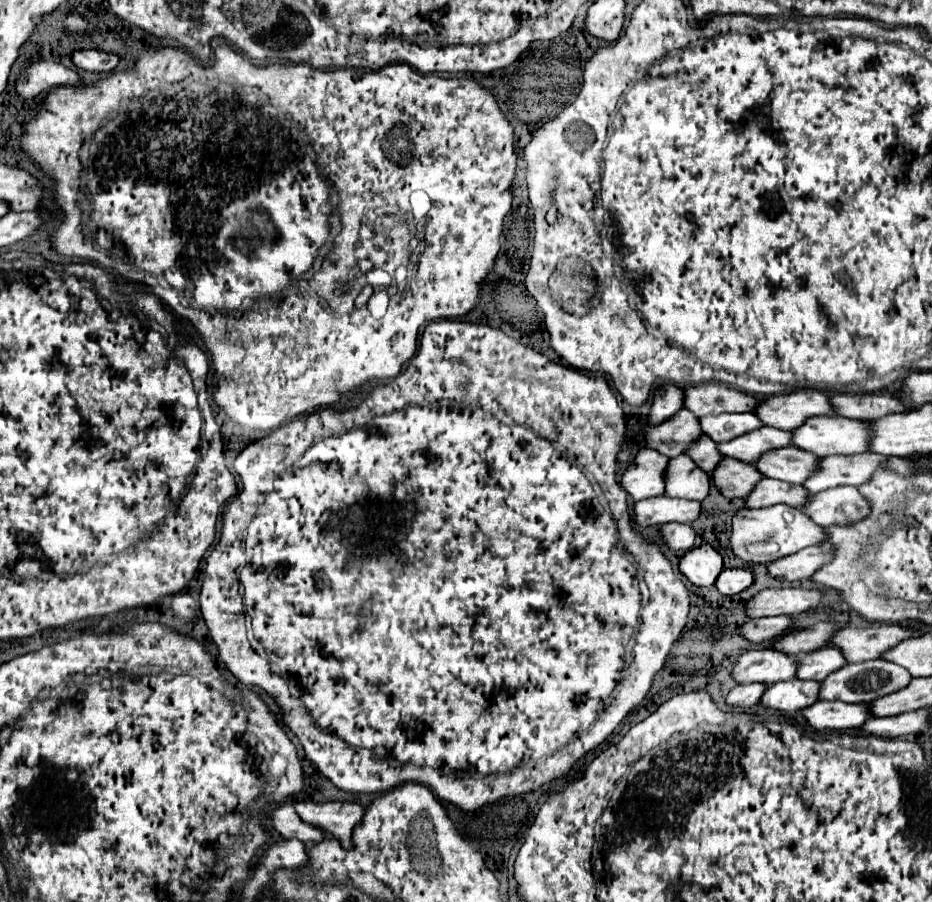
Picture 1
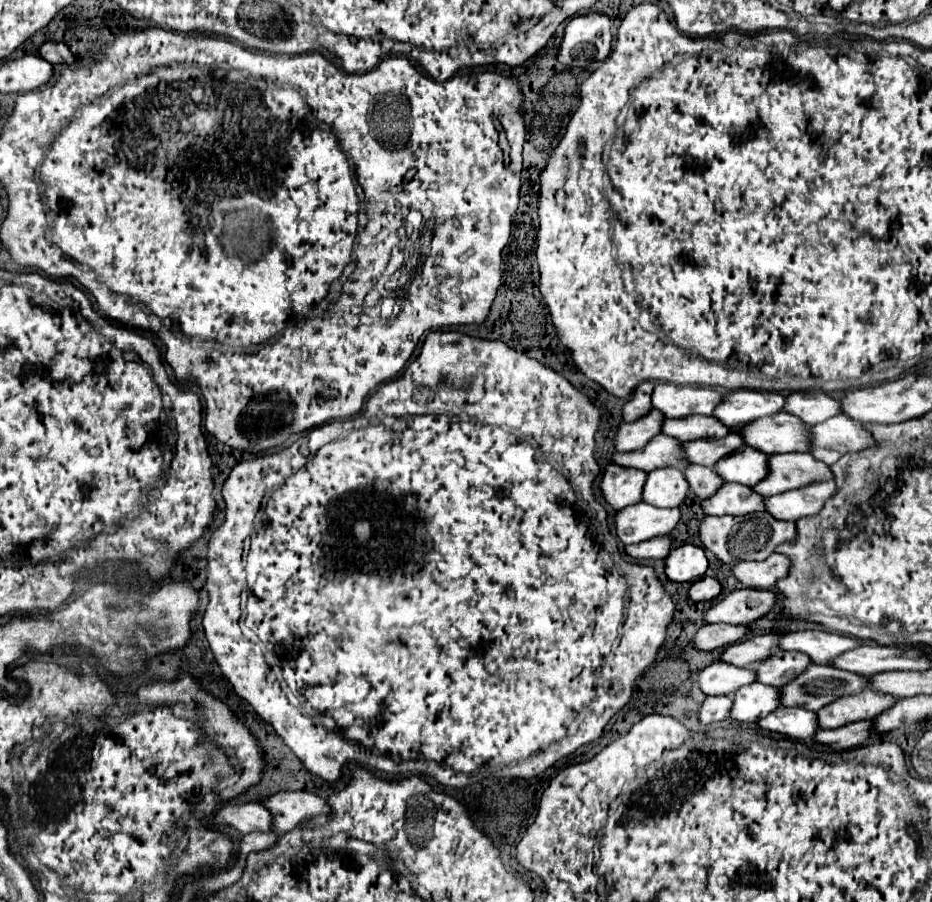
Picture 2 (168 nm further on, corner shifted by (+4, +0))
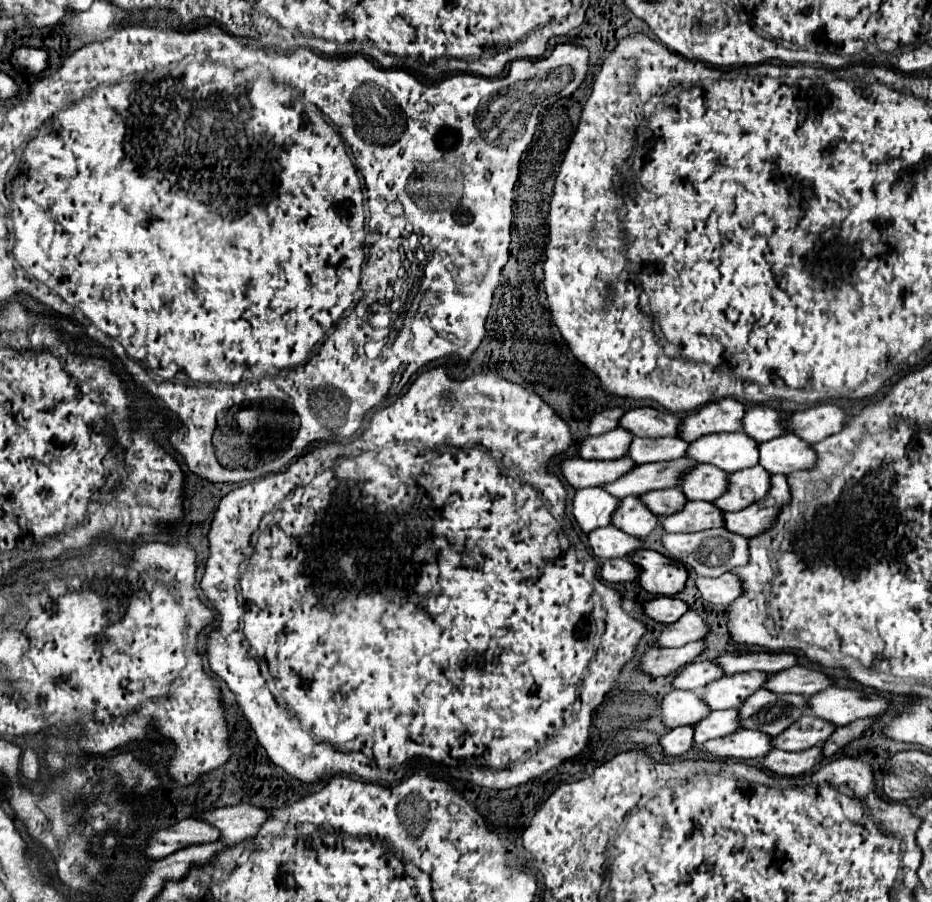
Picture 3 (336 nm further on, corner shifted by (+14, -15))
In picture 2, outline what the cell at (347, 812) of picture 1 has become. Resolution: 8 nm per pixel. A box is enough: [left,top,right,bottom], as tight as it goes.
[260,791,328,835]

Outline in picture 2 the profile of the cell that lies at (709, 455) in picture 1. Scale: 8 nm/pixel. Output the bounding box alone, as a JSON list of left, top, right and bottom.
[610,435,684,473]

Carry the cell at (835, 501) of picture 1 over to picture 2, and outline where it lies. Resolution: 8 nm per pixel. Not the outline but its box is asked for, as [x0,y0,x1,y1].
[764,481,836,521]

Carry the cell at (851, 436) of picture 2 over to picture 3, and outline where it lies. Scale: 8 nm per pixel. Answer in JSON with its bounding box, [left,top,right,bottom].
[760,434,818,474]

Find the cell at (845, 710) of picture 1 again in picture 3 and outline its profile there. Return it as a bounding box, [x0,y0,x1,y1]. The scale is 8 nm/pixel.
[694,730,772,760]

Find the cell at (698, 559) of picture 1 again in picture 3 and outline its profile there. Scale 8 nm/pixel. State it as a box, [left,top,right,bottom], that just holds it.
[630,550,688,596]

